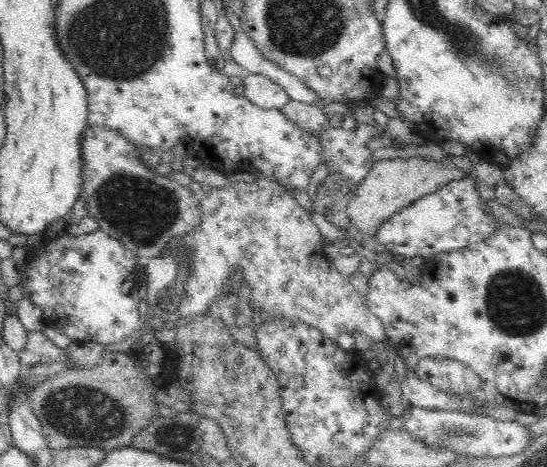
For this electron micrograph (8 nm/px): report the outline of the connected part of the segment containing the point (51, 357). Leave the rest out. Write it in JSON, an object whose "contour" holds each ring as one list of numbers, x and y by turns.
{"contour":[[28,331,27,343,18,350,22,364,29,366,38,363,63,361,66,358,65,350,51,342,41,331]]}

